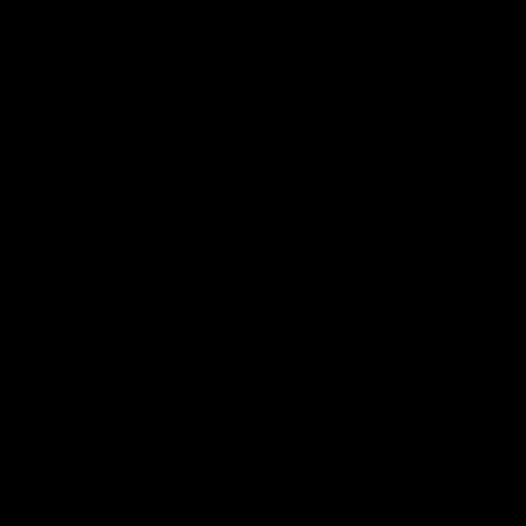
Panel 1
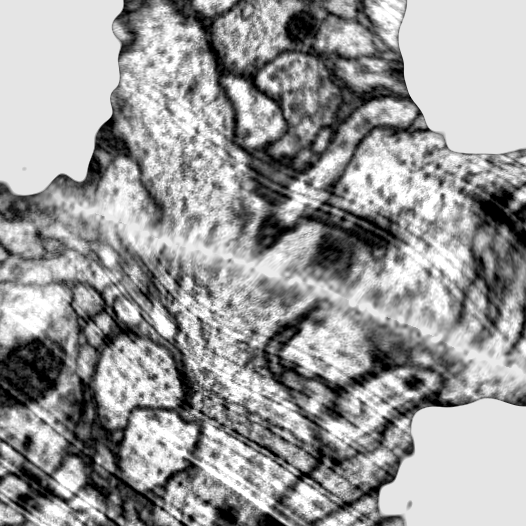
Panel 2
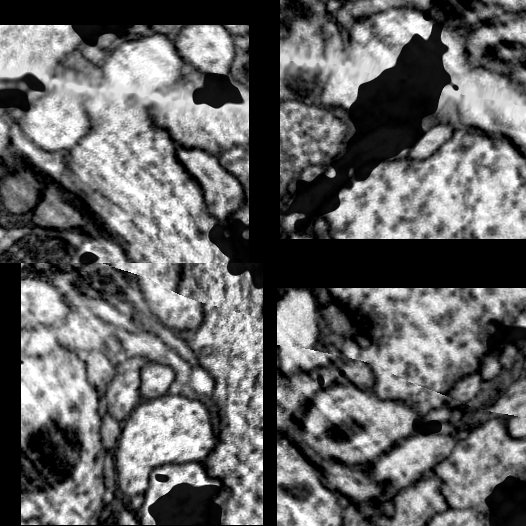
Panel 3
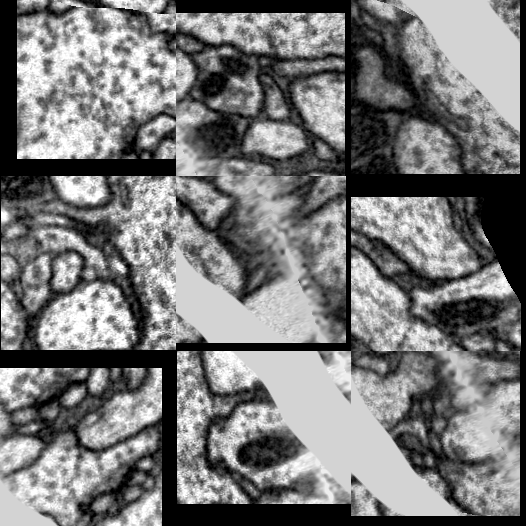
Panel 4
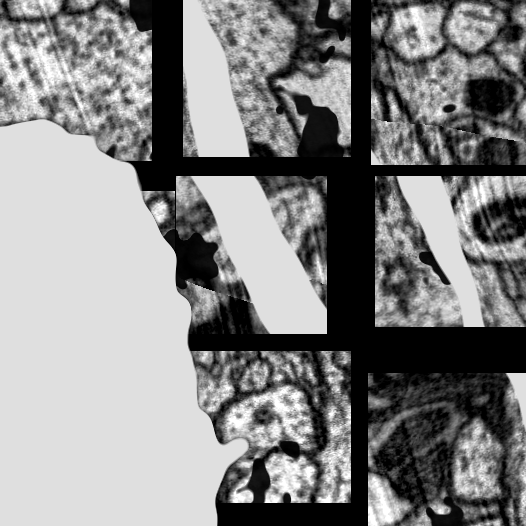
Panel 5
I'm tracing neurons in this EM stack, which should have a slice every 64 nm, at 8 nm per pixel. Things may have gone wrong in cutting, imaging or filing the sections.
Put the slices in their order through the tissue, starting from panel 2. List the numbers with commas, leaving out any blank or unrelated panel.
2, 3, 4, 5

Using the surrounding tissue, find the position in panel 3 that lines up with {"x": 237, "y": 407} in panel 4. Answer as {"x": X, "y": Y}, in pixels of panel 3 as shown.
{"x": 311, "y": 389}

